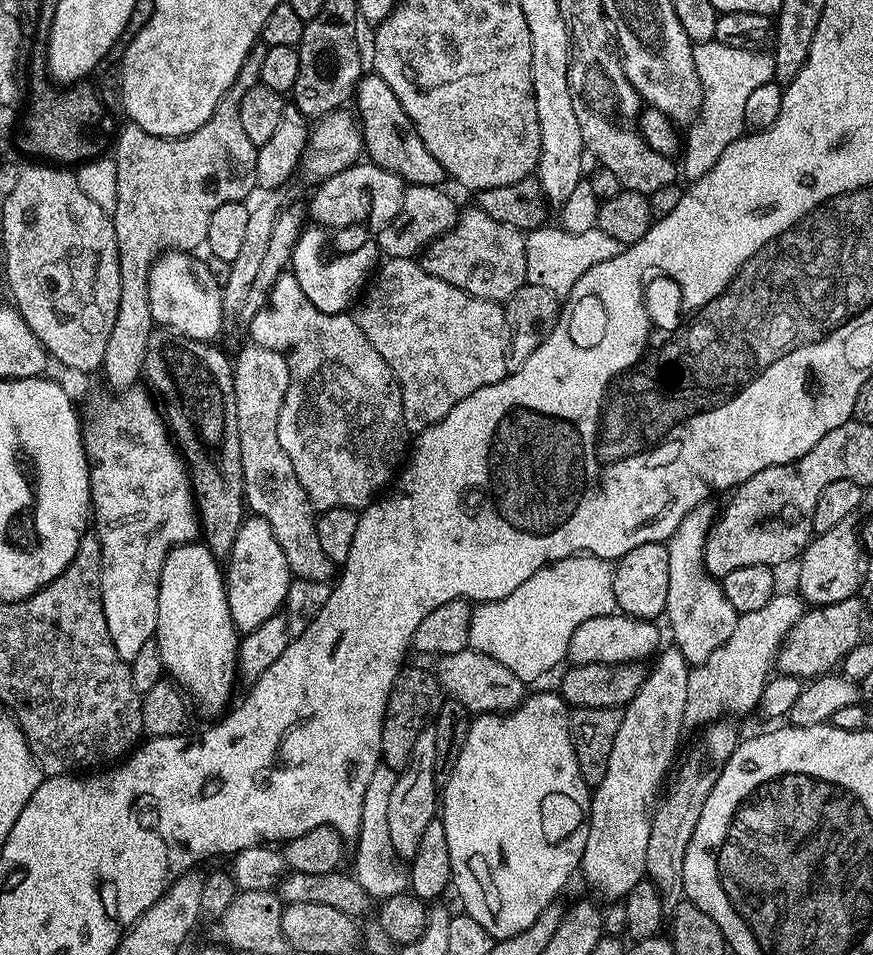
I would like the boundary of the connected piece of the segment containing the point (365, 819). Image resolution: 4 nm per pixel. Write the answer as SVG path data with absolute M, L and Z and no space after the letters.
M381 764L374 770L370 784L366 788L362 802L362 822L359 824L359 834L354 842L354 869L352 874L359 885L366 890L368 896L374 900L397 896L407 889L407 869L398 861L393 842L390 839L390 828L387 821L387 807L390 802L391 791L397 782L398 774L388 765Z

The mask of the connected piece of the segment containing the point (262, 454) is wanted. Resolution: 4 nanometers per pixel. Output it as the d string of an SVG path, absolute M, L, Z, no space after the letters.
M251 342L245 343L246 346L240 352L240 357L235 357L234 367L232 369L232 377L234 378L234 398L236 399L236 409L238 410L238 442L242 450L242 478L244 479L244 503L247 511L254 516L266 518L266 522L270 524L270 530L274 530L274 538L278 538L278 546L282 546L282 554L286 554L286 562L290 566L293 577L297 580L326 580L331 581L334 576L334 566L330 562L330 558L326 558L326 553L322 551L321 544L318 543L318 530L316 529L316 516L306 490L302 486L302 482L298 482L298 474L294 474L294 466L290 463L290 458L286 458L286 450L282 450L282 442L278 442L278 414L284 405L284 398L290 391L292 379L290 378L290 370L286 358L280 353L263 348Z

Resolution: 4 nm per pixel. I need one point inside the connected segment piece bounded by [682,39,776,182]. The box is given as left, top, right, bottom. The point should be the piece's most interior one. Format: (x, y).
(728, 74)

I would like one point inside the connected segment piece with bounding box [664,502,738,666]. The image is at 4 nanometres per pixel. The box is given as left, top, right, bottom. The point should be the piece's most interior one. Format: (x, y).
(697, 609)

